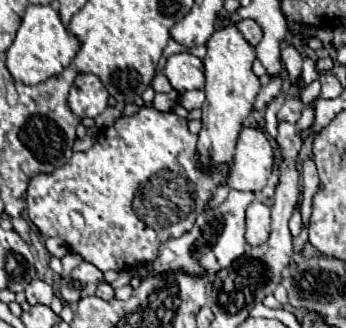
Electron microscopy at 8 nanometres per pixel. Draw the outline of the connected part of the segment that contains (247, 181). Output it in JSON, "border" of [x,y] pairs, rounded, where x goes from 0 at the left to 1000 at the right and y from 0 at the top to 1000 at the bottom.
{"border":[[[702,387],[656,564],[691,582],[749,588],[789,515],[789,448],[749,387]]]}

